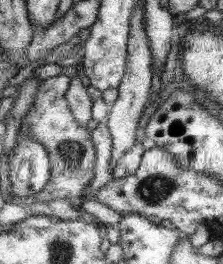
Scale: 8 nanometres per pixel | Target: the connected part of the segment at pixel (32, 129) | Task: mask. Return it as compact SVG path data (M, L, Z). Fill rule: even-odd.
M66 74L49 77L39 84L30 110L23 116L18 125L18 136L34 137L49 154L50 178L48 184L31 199L35 202L49 202L64 199L70 202L81 201L86 195L85 189L95 177L96 153L88 129L83 129L75 122L65 93L72 78Z

